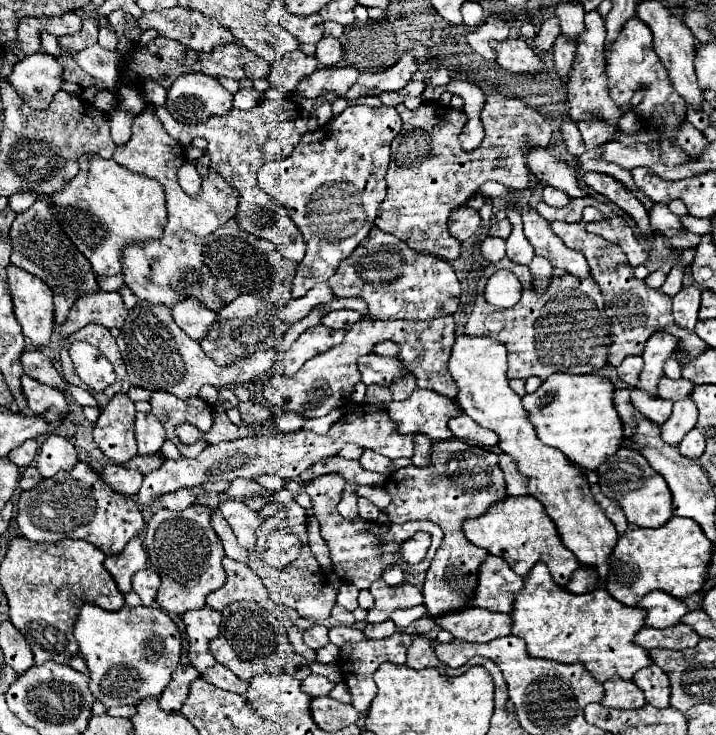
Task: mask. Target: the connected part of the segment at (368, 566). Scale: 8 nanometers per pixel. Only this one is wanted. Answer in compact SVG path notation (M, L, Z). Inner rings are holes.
M325 474L325 476L319 476L311 482L307 482L305 486L305 492L311 496L313 504L315 504L315 514L317 514L317 520L321 524L321 536L323 540L327 542L329 546L329 552L331 552L331 560L333 560L333 570L337 574L337 578L341 582L349 582L349 584L355 584L357 588L369 588L375 580L381 578L381 572L389 566L389 564L397 564L401 566L401 570L405 574L411 574L411 576L423 576L435 556L435 550L439 548L441 544L441 538L443 538L443 532L437 524L431 524L431 522L405 522L405 524L377 524L377 522L365 522L365 520L345 520L341 514L337 514L335 506L338 504L338 498L341 497L342 491L345 490L345 480L341 474ZM417 532L427 532L431 534L433 538L433 544L425 556L423 562L415 564L415 566L409 566L403 562L401 554L385 554L385 542L395 542L399 544L399 534L405 534L405 540L411 538L413 534Z

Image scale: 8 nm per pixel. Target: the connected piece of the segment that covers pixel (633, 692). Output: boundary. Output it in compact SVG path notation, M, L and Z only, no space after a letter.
M619 676L609 678L605 684L605 696L601 700L607 708L639 708L645 704L643 692L629 680L623 680Z

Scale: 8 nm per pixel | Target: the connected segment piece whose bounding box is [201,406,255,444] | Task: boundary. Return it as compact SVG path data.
M215 406L213 410L213 426L209 432L201 434L201 440L209 442L209 444L219 444L219 442L227 442L227 440L237 440L237 438L245 438L255 434L255 430L247 430L247 426L235 426L227 414L225 408Z

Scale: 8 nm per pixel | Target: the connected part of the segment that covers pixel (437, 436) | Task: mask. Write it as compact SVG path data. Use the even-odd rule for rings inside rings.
M421 388L403 402L387 404L387 412L401 434L425 434L431 440L449 440L451 430L447 428L447 422L463 414L447 396Z

